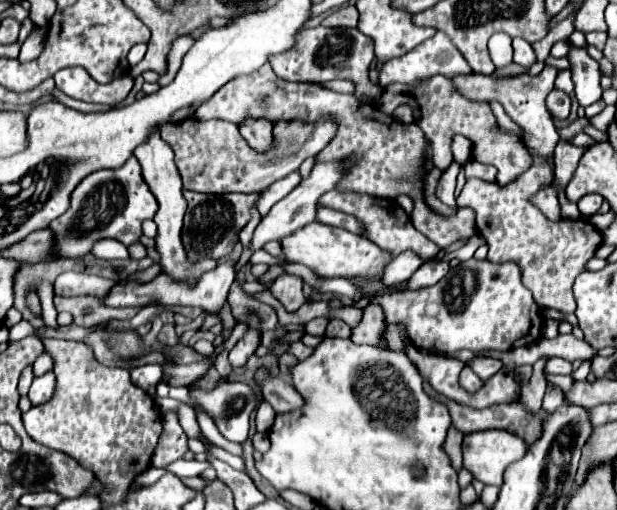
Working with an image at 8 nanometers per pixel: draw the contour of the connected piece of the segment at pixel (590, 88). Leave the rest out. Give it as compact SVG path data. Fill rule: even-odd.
M571 47L569 51L569 61L571 61L571 73L573 73L573 83L575 83L575 97L581 107L589 107L595 101L601 99L601 71L599 63L593 61L585 49Z

